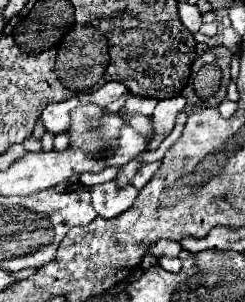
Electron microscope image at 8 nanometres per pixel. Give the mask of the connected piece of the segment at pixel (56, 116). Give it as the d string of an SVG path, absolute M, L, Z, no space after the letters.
M72 98L72 100L64 100L64 102L58 102L58 104L46 106L42 116L40 116L46 132L52 132L52 134L66 132L68 126L70 126L70 110L78 104L80 104L80 100Z

